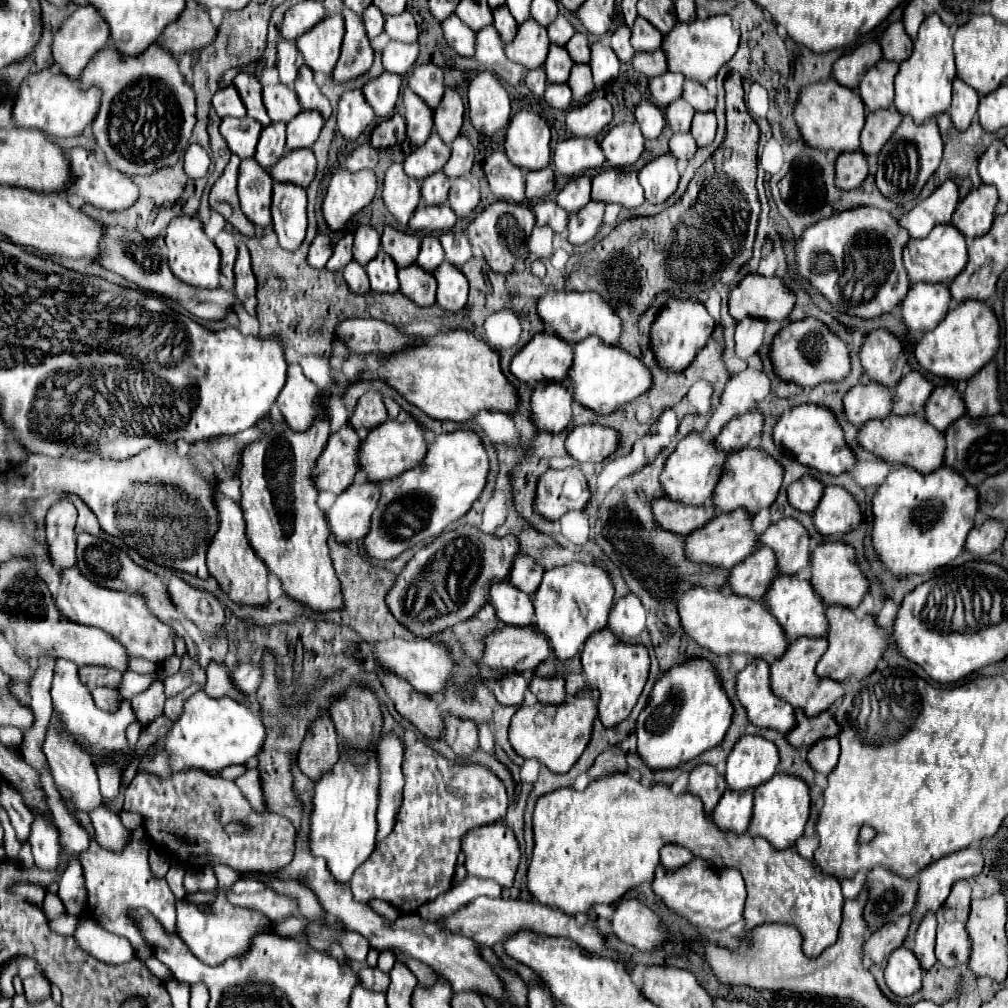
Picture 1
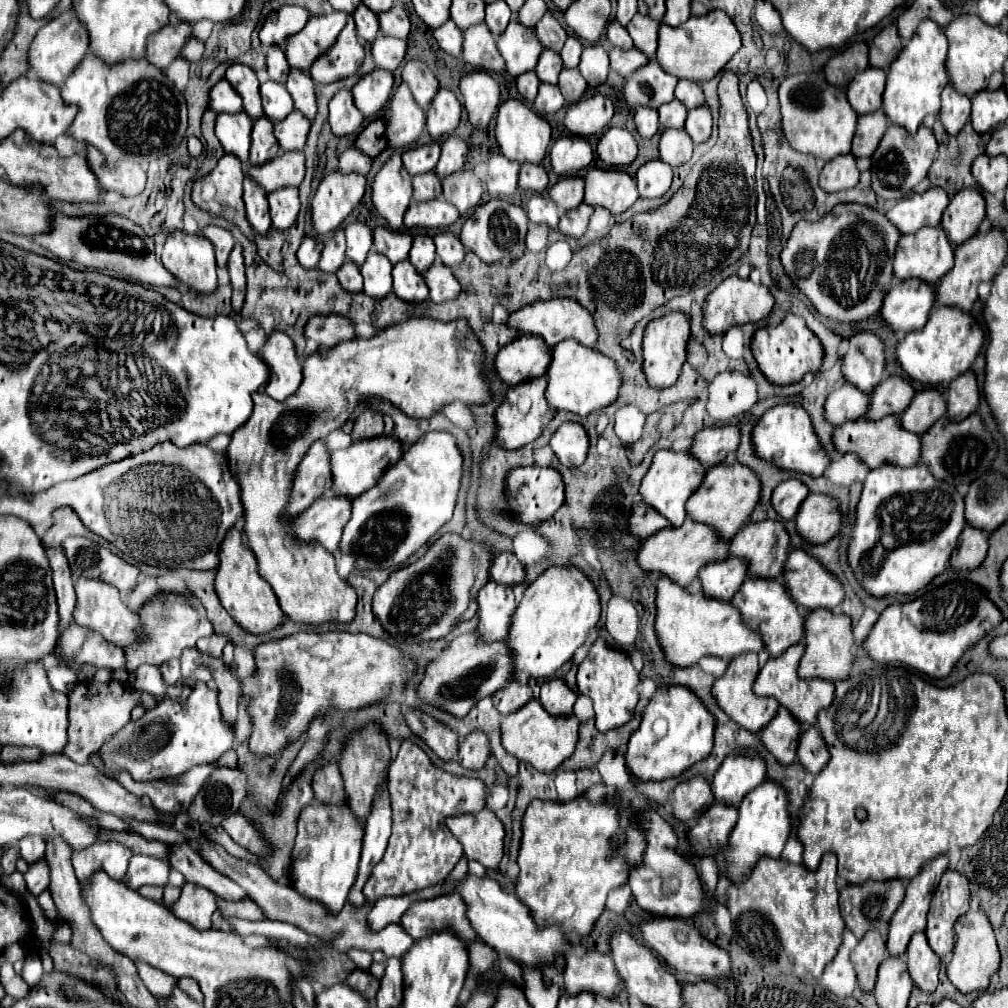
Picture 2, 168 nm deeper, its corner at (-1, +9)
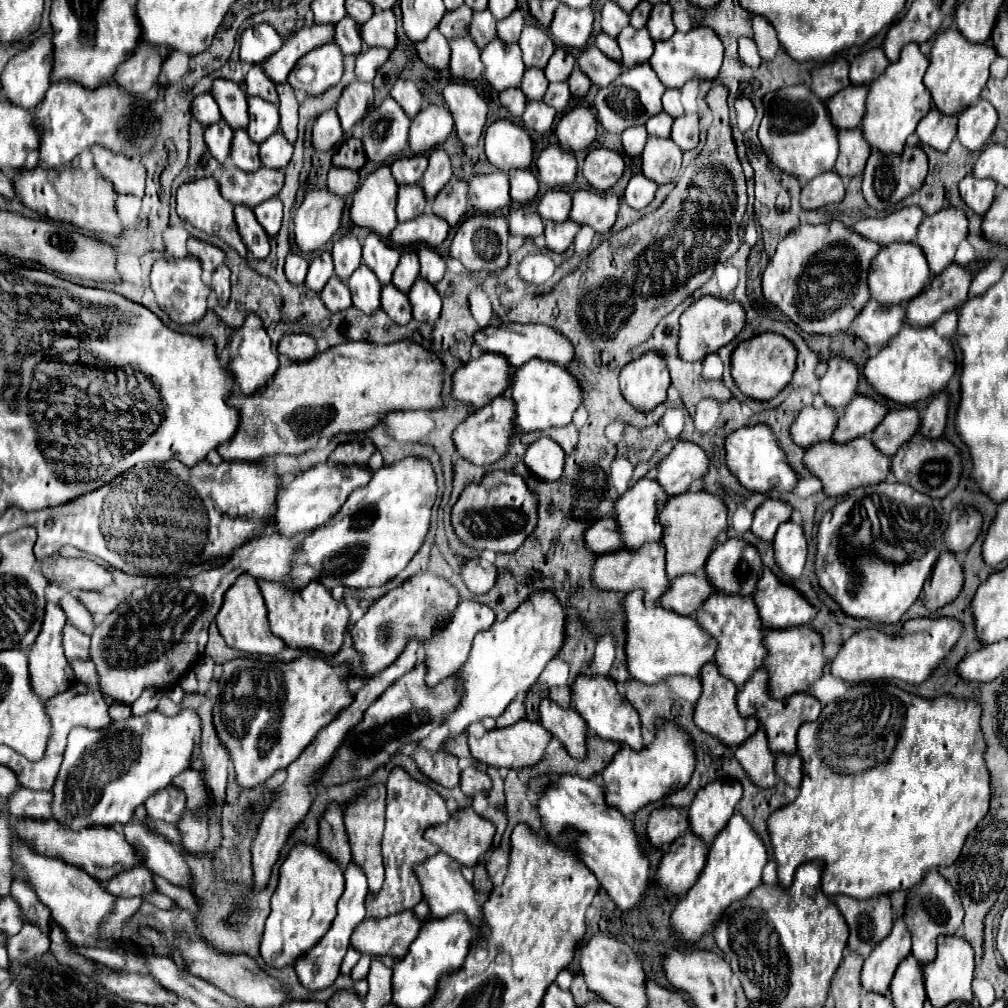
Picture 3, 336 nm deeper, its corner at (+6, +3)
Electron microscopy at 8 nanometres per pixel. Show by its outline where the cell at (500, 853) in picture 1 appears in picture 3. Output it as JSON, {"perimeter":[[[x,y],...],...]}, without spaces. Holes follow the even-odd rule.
{"perimeter":[[[470,807],[458,809],[446,823],[432,825],[424,837],[438,843],[444,853],[460,865],[476,867],[480,857],[492,847],[496,827],[484,817],[476,815]]]}

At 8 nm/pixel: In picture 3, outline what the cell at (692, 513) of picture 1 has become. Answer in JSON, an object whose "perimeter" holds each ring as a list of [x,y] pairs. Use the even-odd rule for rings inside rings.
{"perimeter":[[[602,517],[600,521],[596,521],[596,525],[588,529],[584,539],[588,549],[592,549],[598,555],[618,551],[624,545],[620,525],[616,525],[614,517]]]}

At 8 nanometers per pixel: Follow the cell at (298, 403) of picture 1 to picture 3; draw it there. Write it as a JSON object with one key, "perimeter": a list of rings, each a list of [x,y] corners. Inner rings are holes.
{"perimeter":[[[248,315],[248,321],[244,321],[244,325],[238,331],[234,331],[232,341],[230,341],[228,369],[234,373],[236,383],[244,395],[254,395],[254,393],[262,391],[274,379],[276,369],[278,369],[278,353],[270,341],[266,329],[262,327],[260,317]]]}

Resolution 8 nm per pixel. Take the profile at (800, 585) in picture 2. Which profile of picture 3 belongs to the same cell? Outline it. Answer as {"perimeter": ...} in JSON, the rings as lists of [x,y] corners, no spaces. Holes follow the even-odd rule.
{"perimeter":[[[766,567],[760,571],[754,601],[768,629],[808,625],[818,613],[818,609],[794,585],[780,581]]]}

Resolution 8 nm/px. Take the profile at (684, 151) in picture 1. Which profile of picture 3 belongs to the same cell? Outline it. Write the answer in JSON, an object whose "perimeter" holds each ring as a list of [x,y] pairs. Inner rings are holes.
{"perimeter":[[[648,137],[648,143],[642,151],[642,173],[648,179],[654,179],[658,185],[674,181],[680,173],[682,151],[672,139]]]}

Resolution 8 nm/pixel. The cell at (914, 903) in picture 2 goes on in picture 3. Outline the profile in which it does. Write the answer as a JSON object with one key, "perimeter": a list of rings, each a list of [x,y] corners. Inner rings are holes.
{"perimeter":[[[902,907],[898,911],[898,917],[894,919],[890,935],[884,941],[880,941],[876,949],[872,949],[872,953],[866,957],[862,967],[862,987],[866,991],[886,993],[898,963],[910,953],[910,949],[912,939],[904,923],[904,907]]]}

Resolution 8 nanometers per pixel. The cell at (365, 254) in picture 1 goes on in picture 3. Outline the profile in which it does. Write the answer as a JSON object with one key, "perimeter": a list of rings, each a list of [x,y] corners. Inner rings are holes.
{"perimeter":[[[352,235],[338,239],[332,245],[332,259],[334,259],[334,273],[342,281],[348,281],[348,277],[354,273],[354,269],[360,267],[360,263],[362,263],[360,241]]]}

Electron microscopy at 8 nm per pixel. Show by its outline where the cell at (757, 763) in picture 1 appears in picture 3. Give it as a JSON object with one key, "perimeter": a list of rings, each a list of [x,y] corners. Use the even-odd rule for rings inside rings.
{"perimeter":[[[712,781],[700,789],[688,809],[690,829],[712,843],[716,833],[724,829],[742,797],[742,785],[736,781]]]}

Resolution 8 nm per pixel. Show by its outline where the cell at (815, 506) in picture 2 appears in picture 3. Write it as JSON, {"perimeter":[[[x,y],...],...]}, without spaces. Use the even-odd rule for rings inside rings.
{"perimeter":[[[796,521],[782,523],[774,537],[774,551],[776,551],[776,563],[782,569],[782,573],[790,581],[796,581],[802,575],[808,555],[808,543],[802,525]]]}

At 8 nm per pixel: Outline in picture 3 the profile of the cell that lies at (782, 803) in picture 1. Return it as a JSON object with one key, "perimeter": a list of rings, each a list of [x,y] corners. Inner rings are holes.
{"perimeter":[[[734,813],[728,825],[716,835],[710,845],[706,865],[696,881],[696,885],[682,897],[672,913],[672,927],[678,933],[680,941],[698,941],[706,931],[710,931],[722,917],[724,909],[738,899],[744,899],[754,887],[762,881],[762,869],[768,863],[768,849],[762,837],[748,825],[742,813]]]}

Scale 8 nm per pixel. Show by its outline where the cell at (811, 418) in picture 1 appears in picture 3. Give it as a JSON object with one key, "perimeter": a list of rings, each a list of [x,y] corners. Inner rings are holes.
{"perimeter":[[[764,423],[742,427],[726,437],[726,465],[732,469],[738,481],[750,491],[760,491],[760,493],[766,493],[770,489],[792,491],[800,481],[800,475],[786,461],[786,453],[780,447],[772,427]]]}

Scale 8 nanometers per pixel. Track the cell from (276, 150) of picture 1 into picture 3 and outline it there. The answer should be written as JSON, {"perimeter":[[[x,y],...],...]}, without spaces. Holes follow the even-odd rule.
{"perimeter":[[[244,129],[234,131],[232,143],[234,143],[232,145],[232,161],[236,167],[250,173],[262,165],[260,163],[260,147],[250,139],[250,135]]]}

